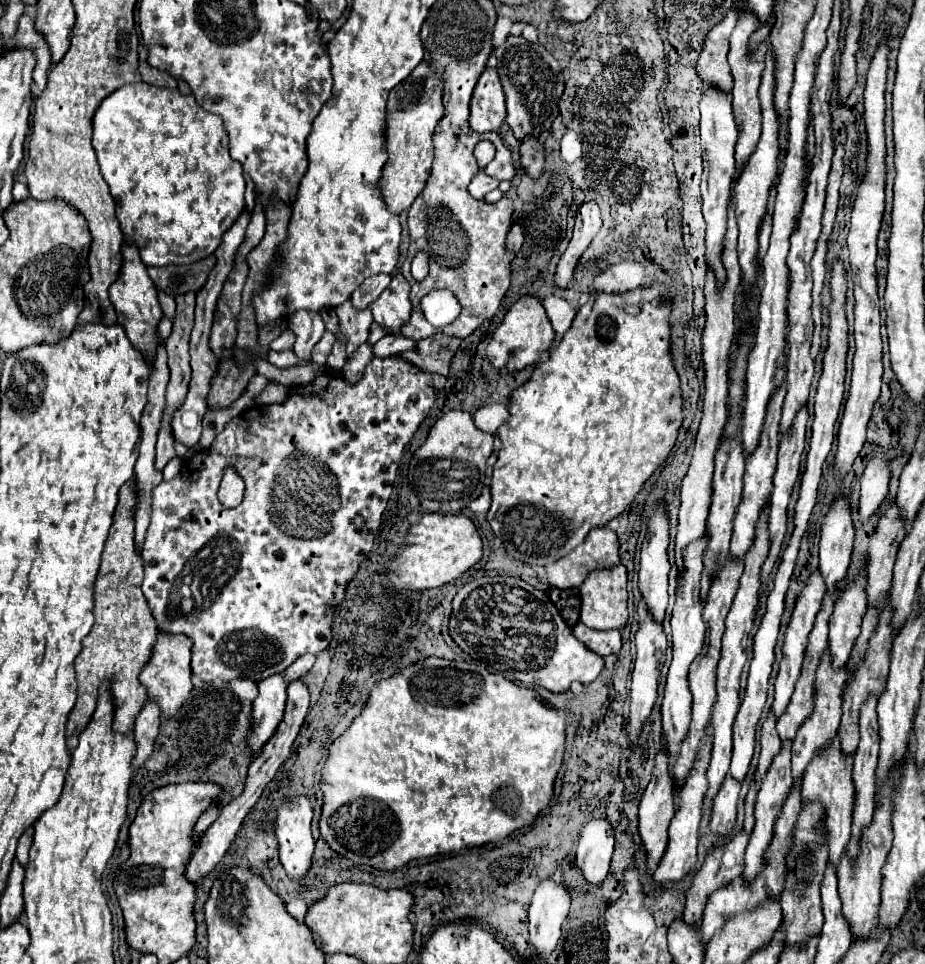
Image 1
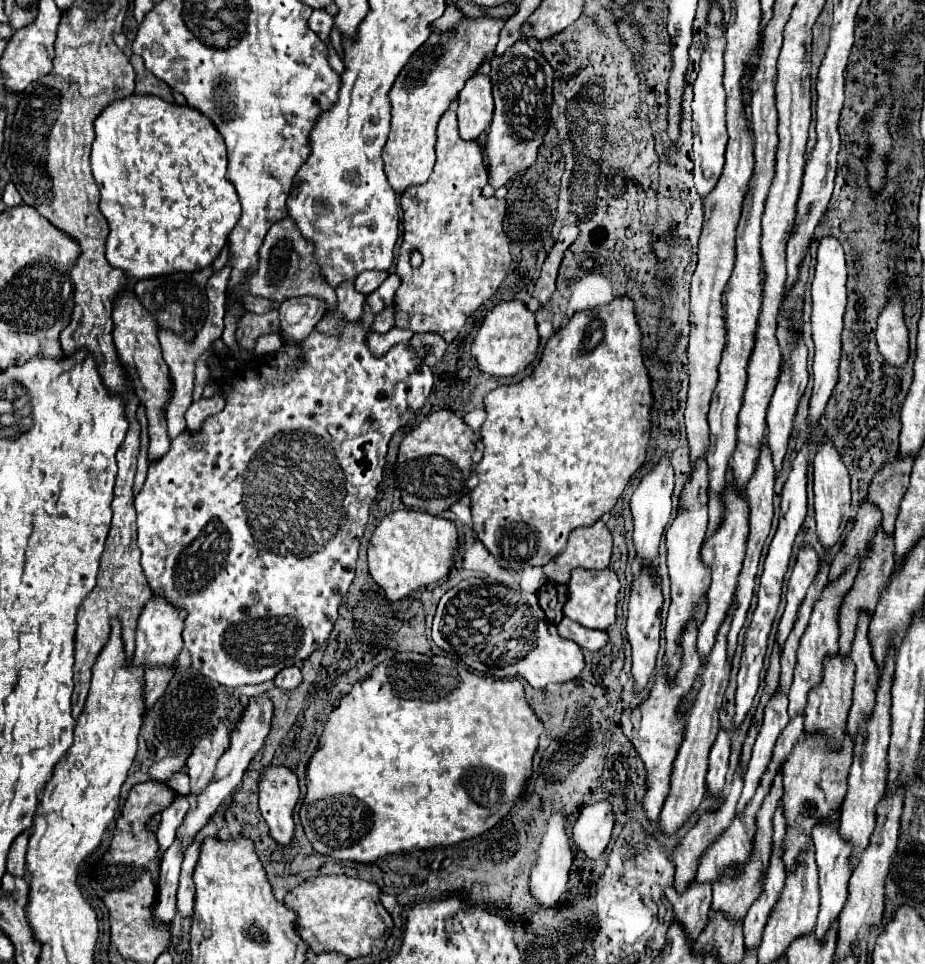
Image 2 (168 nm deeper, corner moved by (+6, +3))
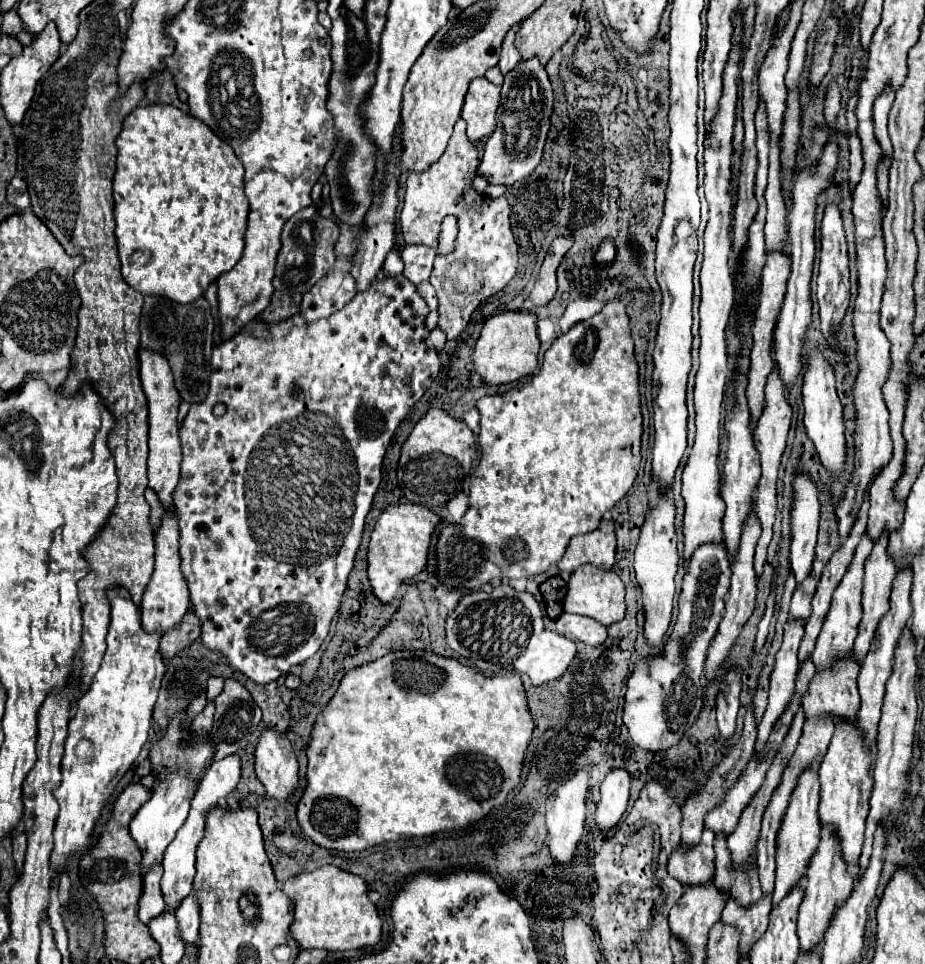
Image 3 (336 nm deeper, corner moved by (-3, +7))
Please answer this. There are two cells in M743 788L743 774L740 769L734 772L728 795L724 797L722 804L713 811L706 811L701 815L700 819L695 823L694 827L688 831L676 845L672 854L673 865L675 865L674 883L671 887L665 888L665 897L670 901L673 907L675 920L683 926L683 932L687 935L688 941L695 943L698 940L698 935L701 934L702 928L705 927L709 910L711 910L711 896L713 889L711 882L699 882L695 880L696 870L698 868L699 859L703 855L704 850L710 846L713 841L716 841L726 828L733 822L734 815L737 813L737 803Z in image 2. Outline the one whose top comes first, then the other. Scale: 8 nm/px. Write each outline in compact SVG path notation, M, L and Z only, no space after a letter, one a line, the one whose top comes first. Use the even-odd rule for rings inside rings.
M740 769L734 772L733 780L731 783L730 791L728 795L724 797L722 804L719 805L717 809L713 811L706 811L701 815L700 819L695 823L694 827L688 831L681 839L680 843L676 845L674 853L672 854L673 865L675 865L674 883L673 887L677 889L678 892L686 890L689 883L692 883L696 877L696 870L698 868L699 859L703 855L704 850L710 846L713 841L716 841L726 828L730 826L733 822L734 815L737 813L737 803L740 798L740 794L743 788L743 774Z
M694 880L686 890L678 892L673 886L665 888L665 897L673 907L675 920L683 926L688 941L695 943L705 927L711 910L713 889L711 882Z

